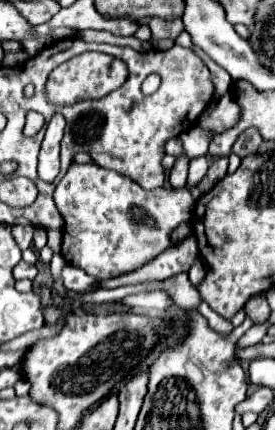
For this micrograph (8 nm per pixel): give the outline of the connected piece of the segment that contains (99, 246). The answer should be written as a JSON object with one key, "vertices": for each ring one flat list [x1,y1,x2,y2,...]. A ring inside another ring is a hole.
{"vertices":[[73,162,55,188,55,204,65,220,63,258,71,266,79,266,81,260,81,270,101,282,139,270,167,250,173,244,171,232,191,220,195,198,187,188,157,188,147,192,131,178,113,170]]}

